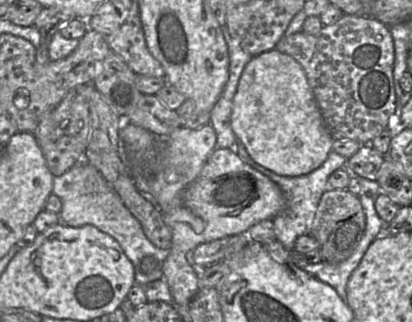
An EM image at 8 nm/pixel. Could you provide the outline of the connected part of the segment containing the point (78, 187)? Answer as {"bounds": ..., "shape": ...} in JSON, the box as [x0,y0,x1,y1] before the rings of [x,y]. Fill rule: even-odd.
{"bounds":[52,156,170,285],"shape":[[[85,156],[60,176],[54,176],[52,193],[62,200],[62,209],[59,212],[60,223],[73,227],[93,225],[112,236],[120,244],[134,266],[136,284],[147,285],[163,278],[163,263],[170,250],[155,246],[147,238],[140,222],[123,204],[118,193],[105,180],[99,170],[85,160]],[[146,256],[153,256],[157,260],[155,270],[149,275],[143,274],[140,270],[140,262]]]}

